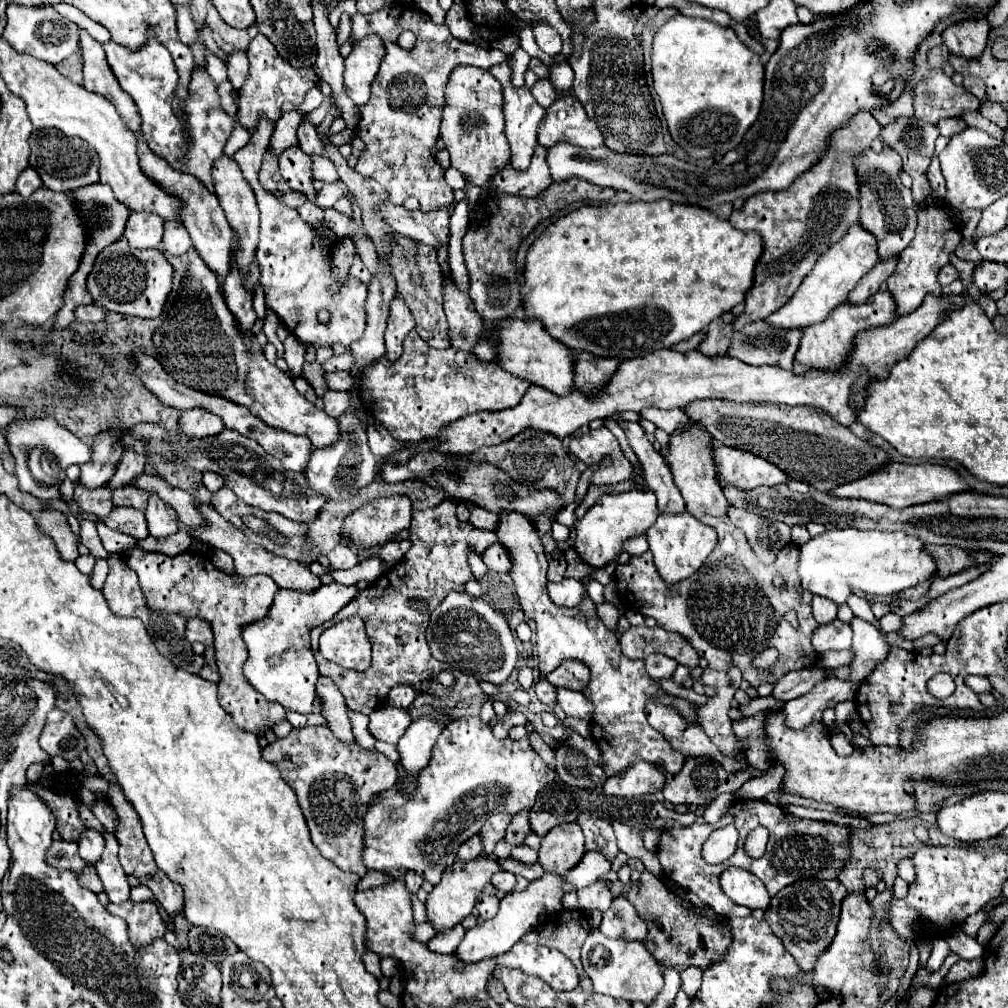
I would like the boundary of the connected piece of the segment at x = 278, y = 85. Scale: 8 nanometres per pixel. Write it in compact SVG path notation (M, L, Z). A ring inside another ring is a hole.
M257 34L251 40L247 58L249 58L249 76L239 92L239 112L237 114L239 114L241 124L245 124L249 130L255 128L257 120L263 114L269 116L271 120L279 120L283 102L291 102L295 106L301 104L305 94L319 82L313 68L299 68L299 70L293 68L285 58L277 54L273 44L269 44L269 40L265 40L265 36L261 34Z

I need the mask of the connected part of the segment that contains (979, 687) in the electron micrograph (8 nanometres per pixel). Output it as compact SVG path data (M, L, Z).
M967 676L965 678L965 684L971 690L975 690L975 692L991 692L993 690L991 684L989 684L989 680L985 676Z

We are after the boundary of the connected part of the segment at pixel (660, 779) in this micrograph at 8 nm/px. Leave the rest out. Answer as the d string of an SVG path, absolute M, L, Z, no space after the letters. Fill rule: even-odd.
M637 760L633 766L617 772L605 782L605 794L609 796L643 796L659 792L665 786L665 774L651 762Z

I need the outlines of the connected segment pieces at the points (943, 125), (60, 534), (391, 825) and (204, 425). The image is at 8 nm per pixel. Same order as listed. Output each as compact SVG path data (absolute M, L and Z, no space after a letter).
M945 118L945 120L941 120L941 122L937 124L937 128L939 128L941 136L951 138L951 136L959 134L961 130L965 130L965 128L967 128L967 124L965 124L965 120L963 120L963 118Z
M43 510L37 516L37 526L55 542L61 560L75 561L80 555L78 535L71 530L66 514L57 510Z
M479 716L459 718L451 722L439 740L433 746L429 764L417 774L417 788L413 794L397 792L397 784L389 790L377 794L369 802L369 810L363 818L365 836L363 836L363 864L367 870L383 872L391 878L401 878L409 870L417 872L423 880L437 884L447 866L455 864L457 848L479 834L487 816L491 814L517 814L521 808L531 808L539 790L553 782L555 772L541 760L533 750L529 736L521 740L495 738L493 730L481 722Z
M199 408L183 412L179 426L181 426L181 430L185 432L187 438L217 436L225 428L223 420L219 416L213 416L211 412L205 412L205 410L199 410Z

